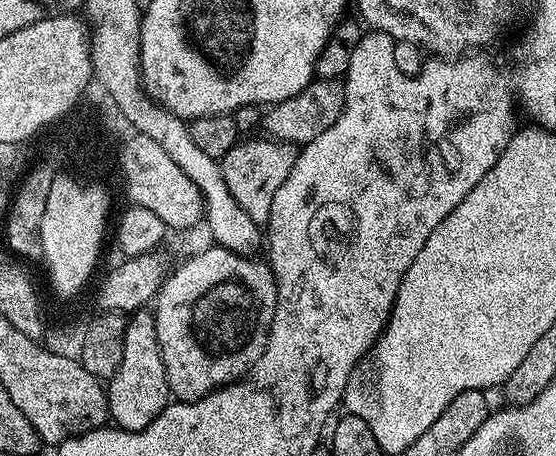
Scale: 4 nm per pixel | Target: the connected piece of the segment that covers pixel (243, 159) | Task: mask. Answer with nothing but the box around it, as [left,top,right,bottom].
[220,139,298,223]

